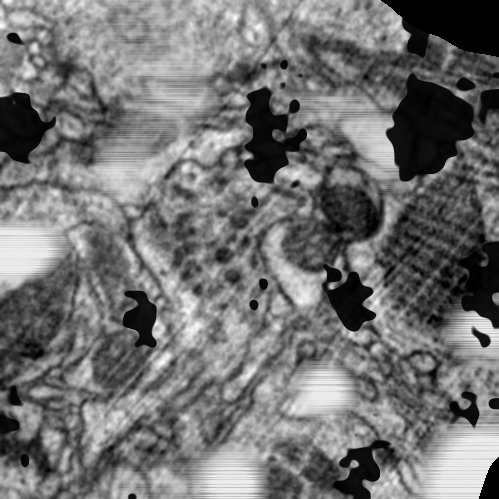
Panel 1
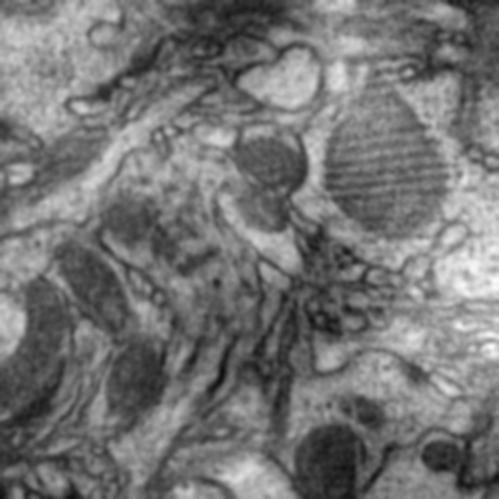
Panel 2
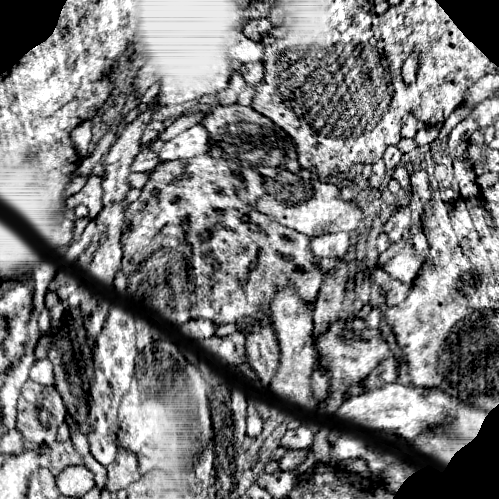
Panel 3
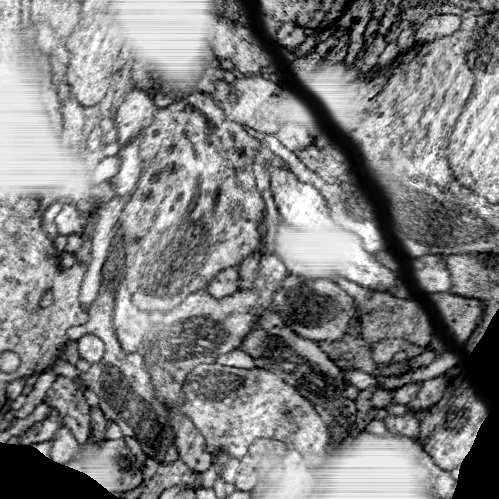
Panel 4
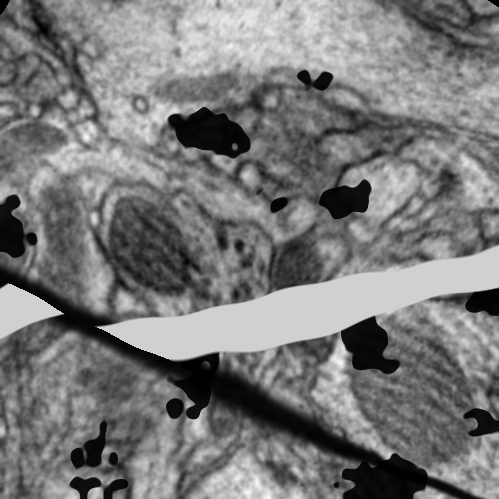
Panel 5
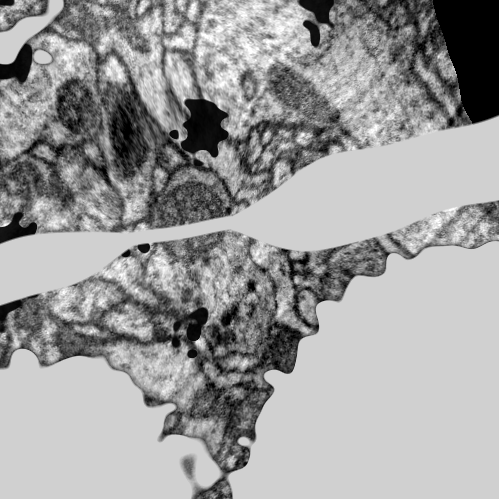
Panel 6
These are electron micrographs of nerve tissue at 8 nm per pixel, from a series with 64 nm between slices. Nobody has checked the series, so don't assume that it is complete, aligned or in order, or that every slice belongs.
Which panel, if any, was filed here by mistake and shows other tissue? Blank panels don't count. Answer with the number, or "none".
none

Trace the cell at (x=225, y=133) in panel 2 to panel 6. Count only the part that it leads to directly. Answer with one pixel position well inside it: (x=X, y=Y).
(x=308, y=308)

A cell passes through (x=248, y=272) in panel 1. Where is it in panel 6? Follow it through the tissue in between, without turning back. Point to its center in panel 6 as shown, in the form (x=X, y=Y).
(x=203, y=255)

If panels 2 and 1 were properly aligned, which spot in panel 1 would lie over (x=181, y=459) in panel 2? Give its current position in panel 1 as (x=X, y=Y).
(x=132, y=442)

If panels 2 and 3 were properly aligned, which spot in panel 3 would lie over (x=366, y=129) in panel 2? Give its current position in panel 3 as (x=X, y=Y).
(x=296, y=78)

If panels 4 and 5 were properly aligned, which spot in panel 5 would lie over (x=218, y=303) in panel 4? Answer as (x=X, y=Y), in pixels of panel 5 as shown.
(x=102, y=301)

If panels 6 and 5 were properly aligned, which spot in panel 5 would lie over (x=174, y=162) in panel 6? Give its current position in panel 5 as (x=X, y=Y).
(x=98, y=192)

